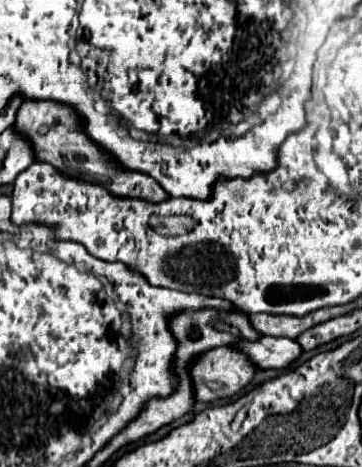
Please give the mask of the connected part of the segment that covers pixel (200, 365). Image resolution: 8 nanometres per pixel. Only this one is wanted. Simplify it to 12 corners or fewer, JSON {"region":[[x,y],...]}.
{"region":[[214,348],[192,368],[198,402],[228,400],[260,368]]}

